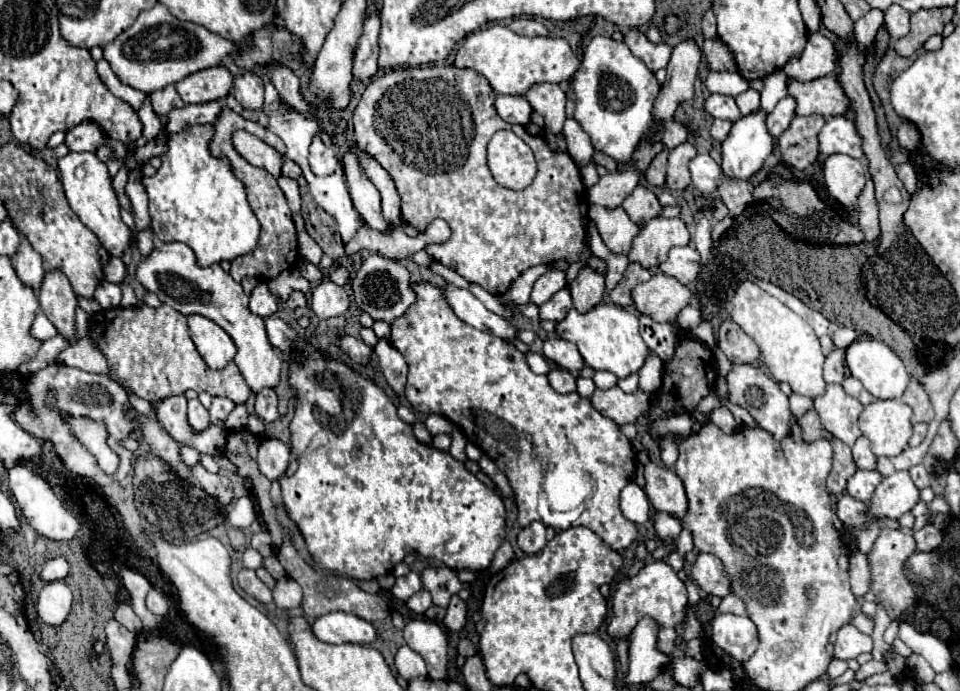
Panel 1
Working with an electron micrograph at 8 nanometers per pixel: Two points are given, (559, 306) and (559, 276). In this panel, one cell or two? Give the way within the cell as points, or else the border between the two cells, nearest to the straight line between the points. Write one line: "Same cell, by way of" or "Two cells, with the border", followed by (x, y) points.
Two cells, with the border (540, 306), (543, 303), (547, 303), (557, 291), (567, 287)

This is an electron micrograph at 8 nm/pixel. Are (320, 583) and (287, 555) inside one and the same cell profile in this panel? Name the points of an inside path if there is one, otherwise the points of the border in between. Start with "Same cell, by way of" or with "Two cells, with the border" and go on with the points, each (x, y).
Same cell, by way of (304, 568)

